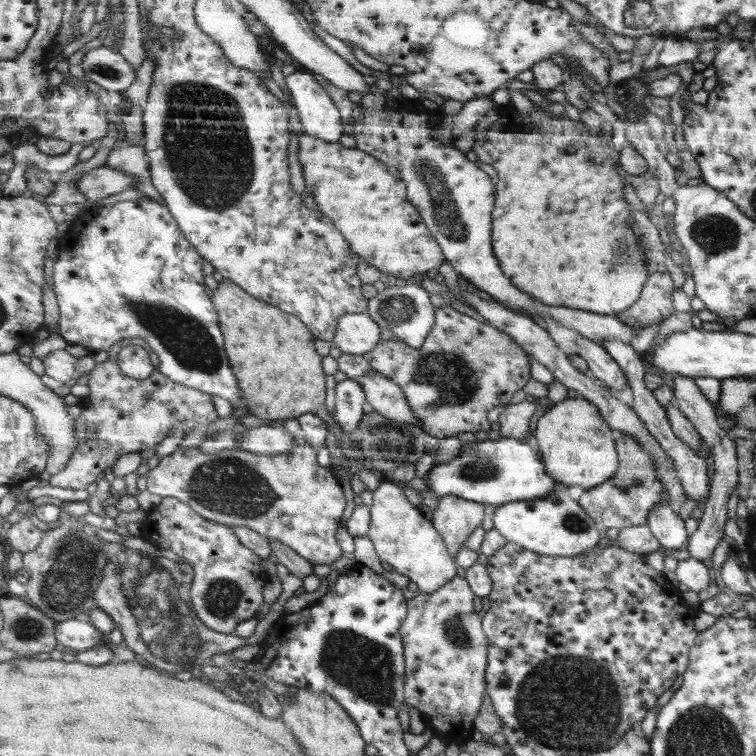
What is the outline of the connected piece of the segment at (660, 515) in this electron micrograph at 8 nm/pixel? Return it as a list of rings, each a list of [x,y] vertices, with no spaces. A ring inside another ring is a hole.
[[[661,501],[659,506],[652,510],[647,526],[659,546],[668,553],[682,550],[690,540],[684,520],[673,512],[668,502]]]

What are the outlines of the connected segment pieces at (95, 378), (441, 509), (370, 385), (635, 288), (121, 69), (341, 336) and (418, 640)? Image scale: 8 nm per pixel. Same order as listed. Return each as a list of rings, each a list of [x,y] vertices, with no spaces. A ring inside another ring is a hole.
[[[132,337],[130,341],[122,339],[107,350],[109,354],[108,359],[96,364],[95,369],[89,374],[88,385],[91,393],[80,404],[83,407],[83,412],[76,424],[76,435],[80,439],[80,449],[72,456],[71,464],[68,464],[66,470],[52,476],[50,480],[52,485],[61,488],[86,489],[90,484],[97,482],[98,478],[102,476],[104,469],[112,466],[120,456],[130,454],[131,452],[141,453],[142,450],[158,446],[170,434],[170,430],[176,424],[184,424],[188,430],[194,430],[194,428],[202,428],[202,426],[214,424],[214,421],[219,417],[214,408],[212,394],[210,393],[184,386],[184,384],[178,384],[178,382],[170,380],[170,378],[160,374],[160,372],[154,372],[154,374],[150,374],[148,378],[142,380],[125,374],[119,367],[118,354],[120,349],[128,346],[130,342],[144,347],[148,351],[150,362],[154,366],[158,366],[159,360],[156,352],[140,337]],[[92,428],[96,432],[96,439],[86,442],[88,430],[92,430]]]
[[[456,495],[440,498],[434,511],[435,529],[444,537],[445,545],[451,557],[459,555],[464,542],[481,526],[487,515],[484,504],[472,500],[463,500]]]
[[[373,370],[370,374],[361,376],[358,381],[364,389],[368,404],[382,416],[393,421],[408,422],[418,427],[418,417],[412,413],[404,391],[389,378]]]
[[[582,122],[572,124],[576,132],[574,140],[570,146],[560,146],[558,150],[550,148],[548,142],[544,144],[544,140],[536,144],[504,140],[500,132],[484,128],[476,135],[471,150],[476,152],[480,162],[490,164],[500,178],[492,210],[493,253],[516,288],[552,307],[616,315],[634,305],[648,282],[647,247],[640,242],[642,236],[634,236],[628,224],[630,208],[624,198],[622,176],[618,174],[618,150],[610,146],[610,140],[590,136],[588,130],[582,128],[586,128]],[[586,138],[598,140],[596,148],[588,144]]]
[[[103,45],[88,50],[83,69],[90,79],[106,91],[120,93],[127,90],[137,78],[137,72],[119,52]]]
[[[349,314],[339,319],[331,340],[344,354],[365,354],[372,351],[380,340],[380,325],[369,314]]]
[[[456,577],[435,592],[417,592],[408,604],[408,618],[400,627],[406,658],[404,700],[420,712],[434,737],[447,745],[467,742],[487,694],[489,642],[474,614],[474,593],[466,578]]]

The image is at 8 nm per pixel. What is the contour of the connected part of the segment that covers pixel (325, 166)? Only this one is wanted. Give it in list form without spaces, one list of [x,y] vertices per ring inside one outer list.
[[[301,133],[298,134],[298,162],[306,182],[305,190],[314,198],[318,210],[331,217],[364,262],[404,280],[445,262],[439,242],[407,196],[407,184],[392,176],[387,165],[371,153]]]

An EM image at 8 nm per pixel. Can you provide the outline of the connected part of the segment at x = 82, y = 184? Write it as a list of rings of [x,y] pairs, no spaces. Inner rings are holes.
[[[103,165],[93,172],[84,174],[82,179],[79,179],[78,187],[92,202],[96,202],[123,190],[134,188],[136,183],[137,178],[132,174]]]

